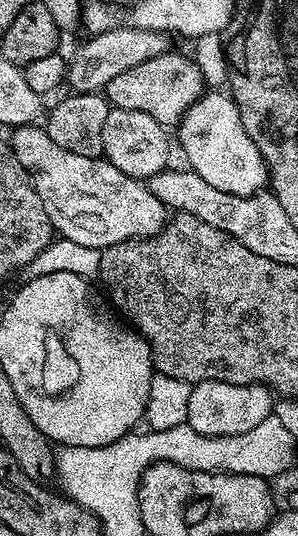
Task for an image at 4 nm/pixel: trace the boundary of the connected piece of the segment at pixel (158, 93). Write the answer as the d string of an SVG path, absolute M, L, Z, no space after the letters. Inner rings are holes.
M169 50L160 57L150 58L133 69L123 71L106 87L106 99L111 107L142 110L142 114L150 114L150 118L159 124L176 126L205 91L206 85L195 59Z

